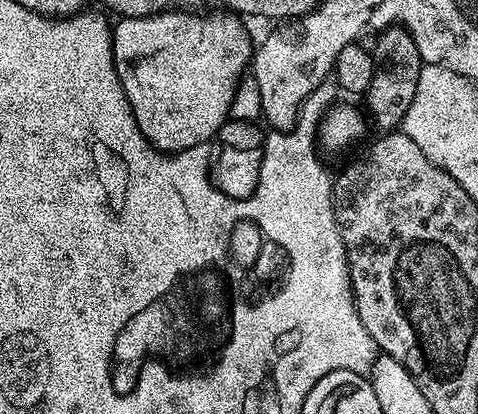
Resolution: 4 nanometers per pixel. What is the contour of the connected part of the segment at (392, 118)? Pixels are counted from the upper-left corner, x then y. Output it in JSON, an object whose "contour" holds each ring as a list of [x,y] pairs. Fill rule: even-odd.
{"contour":[[[391,25],[388,29],[380,30],[376,37],[377,46],[371,49],[375,75],[371,79],[371,87],[363,95],[364,108],[372,124],[374,121],[381,131],[393,131],[404,122],[407,107],[411,107],[411,99],[415,99],[423,62],[419,47],[415,47],[415,39],[411,39],[411,35],[401,25]]]}

